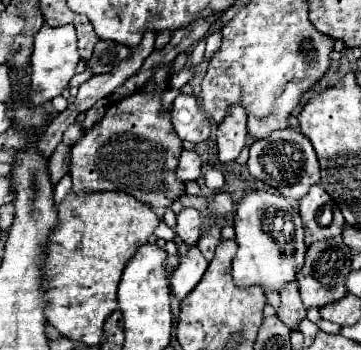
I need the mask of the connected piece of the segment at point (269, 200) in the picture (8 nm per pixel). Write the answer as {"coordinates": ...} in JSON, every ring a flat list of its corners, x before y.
{"coordinates":[[247,192,237,204,233,226,235,242,239,246,233,258,233,280,237,288,259,286,265,292,279,292,285,284,297,280,297,272,305,264,307,244,303,236,303,226,295,208,277,192]]}

